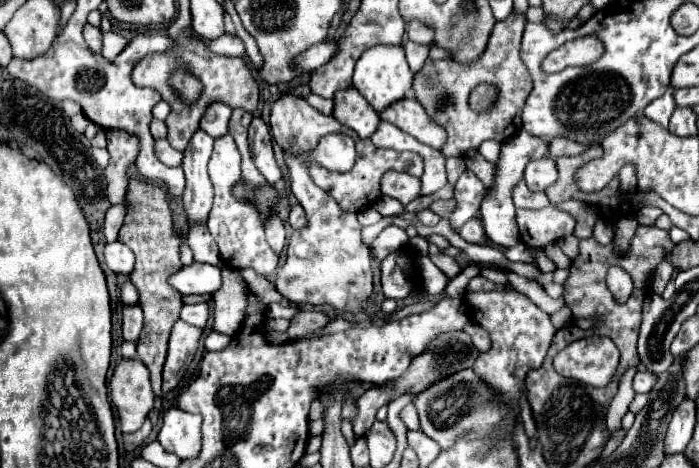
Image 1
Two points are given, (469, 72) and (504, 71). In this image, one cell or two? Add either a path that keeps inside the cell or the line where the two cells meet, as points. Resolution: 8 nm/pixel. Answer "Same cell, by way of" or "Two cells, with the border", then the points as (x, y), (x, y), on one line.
Same cell, by way of (493, 80)

